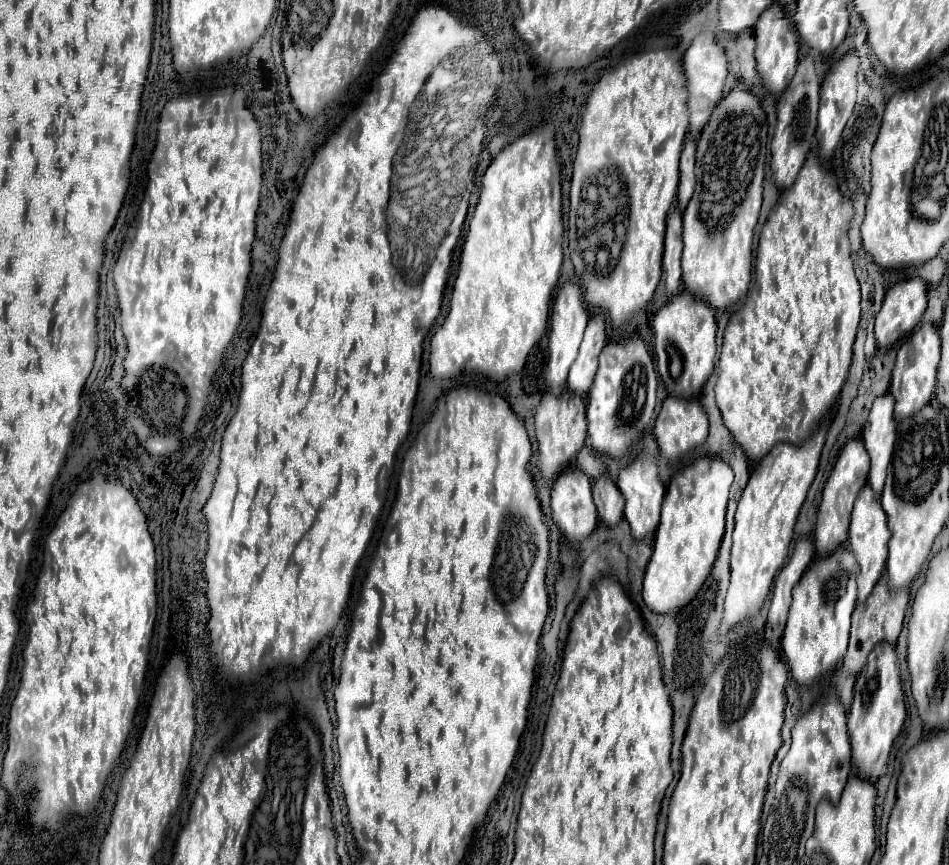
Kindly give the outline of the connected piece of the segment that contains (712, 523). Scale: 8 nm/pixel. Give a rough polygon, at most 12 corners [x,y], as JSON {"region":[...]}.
{"region":[[699,457],[673,475],[643,579],[679,611],[709,577],[733,471]]}

